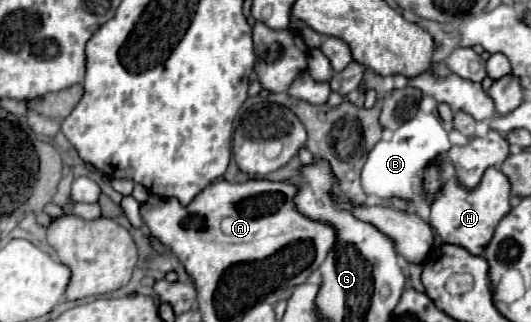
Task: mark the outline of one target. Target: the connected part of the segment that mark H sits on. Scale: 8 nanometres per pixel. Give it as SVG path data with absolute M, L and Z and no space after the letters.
M497 168L485 170L481 182L473 190L461 186L455 178L451 178L435 192L431 200L429 226L435 230L441 242L463 246L467 248L467 252L481 256L495 232L497 222L511 210L509 198L509 180Z

